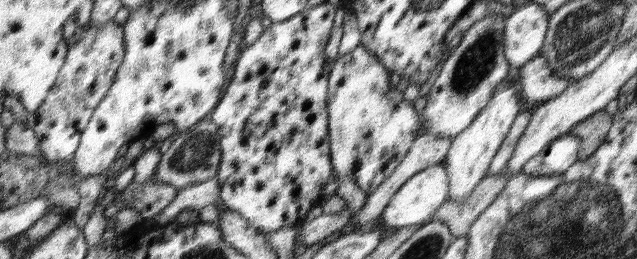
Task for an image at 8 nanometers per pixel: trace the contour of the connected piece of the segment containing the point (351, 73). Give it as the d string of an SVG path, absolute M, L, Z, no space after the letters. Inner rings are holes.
M364 45L340 56L335 61L332 72L328 74L328 112L330 112L330 155L337 183L354 179L360 191L367 196L374 193L395 170L411 150L422 126L420 114L414 110L410 101L404 102L402 92L390 88L388 69Z

